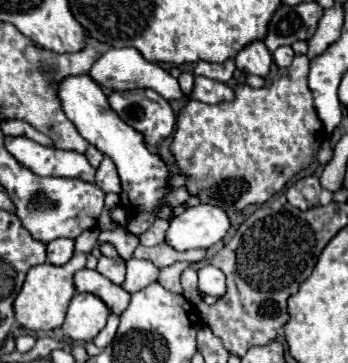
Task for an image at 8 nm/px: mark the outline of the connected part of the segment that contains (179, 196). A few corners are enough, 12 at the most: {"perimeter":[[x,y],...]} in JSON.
{"perimeter":[[176,188],[166,194],[172,206],[184,204],[192,194],[186,188]]}

